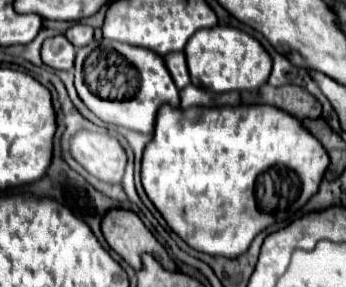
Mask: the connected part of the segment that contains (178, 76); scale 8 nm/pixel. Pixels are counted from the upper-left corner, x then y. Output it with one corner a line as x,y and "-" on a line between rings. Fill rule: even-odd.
179,51
179,53
169,53
165,57
165,65
177,85
177,89
183,89
187,87
191,81
189,81
189,71
187,71
187,63
185,63
185,53

